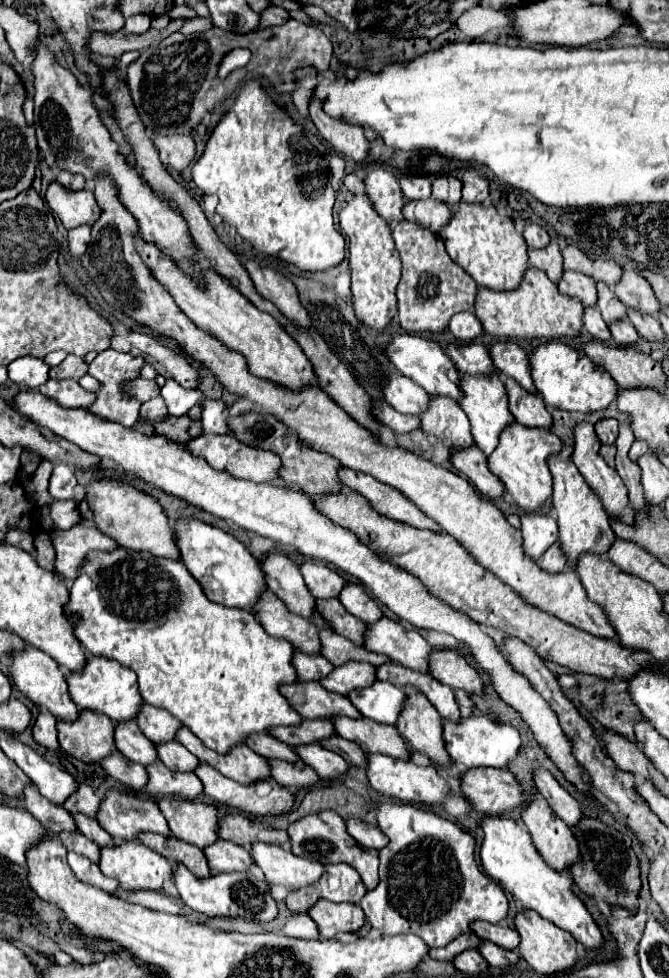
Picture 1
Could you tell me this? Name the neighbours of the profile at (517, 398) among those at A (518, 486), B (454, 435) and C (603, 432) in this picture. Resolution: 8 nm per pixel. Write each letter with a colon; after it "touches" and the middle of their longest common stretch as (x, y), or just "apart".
A: touches (530, 427)
B: apart
C: apart

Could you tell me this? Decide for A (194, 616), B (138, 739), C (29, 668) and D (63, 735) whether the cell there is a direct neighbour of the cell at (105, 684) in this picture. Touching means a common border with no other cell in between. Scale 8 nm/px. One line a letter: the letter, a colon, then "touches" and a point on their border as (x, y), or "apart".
A: touches (126, 667)
B: touches (124, 720)
C: touches (69, 693)
D: touches (98, 714)

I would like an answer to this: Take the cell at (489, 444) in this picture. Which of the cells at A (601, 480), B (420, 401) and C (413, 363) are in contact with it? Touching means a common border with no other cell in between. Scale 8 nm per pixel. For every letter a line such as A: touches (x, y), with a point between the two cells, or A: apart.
A: apart
B: apart
C: touches (460, 386)

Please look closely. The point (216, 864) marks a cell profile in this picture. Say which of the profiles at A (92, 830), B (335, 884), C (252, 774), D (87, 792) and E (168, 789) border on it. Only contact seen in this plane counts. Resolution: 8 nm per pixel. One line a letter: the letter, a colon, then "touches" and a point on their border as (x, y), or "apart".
A: apart
B: apart
C: apart
D: apart
E: apart

